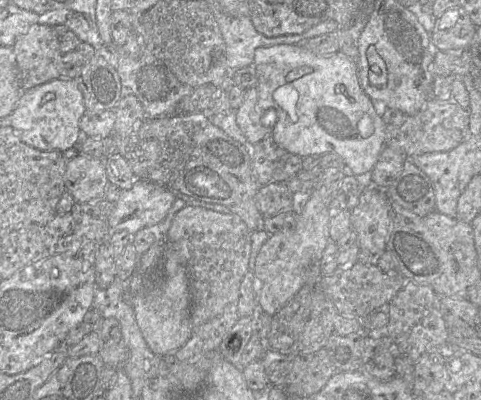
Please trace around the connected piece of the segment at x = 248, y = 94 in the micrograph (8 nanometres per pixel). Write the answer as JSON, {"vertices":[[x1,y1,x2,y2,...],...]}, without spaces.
{"vertices":[[245,89,242,104,236,109,236,122,250,143,262,140,266,135,271,136,271,129,277,121,275,109,261,110,258,116,255,106,257,104,257,89]]}

